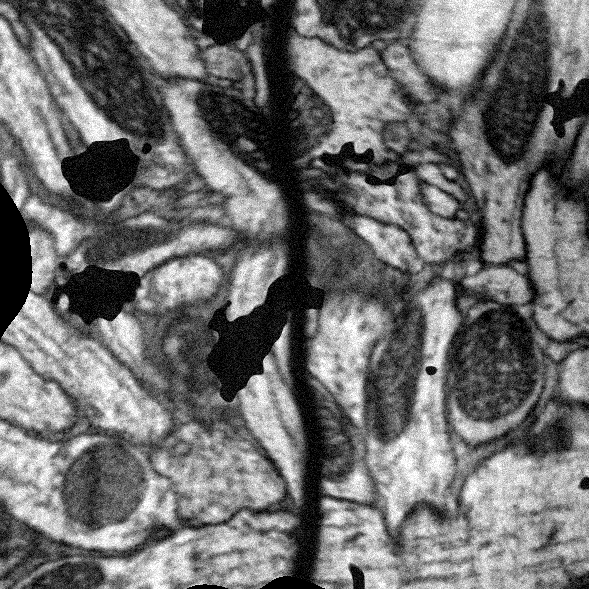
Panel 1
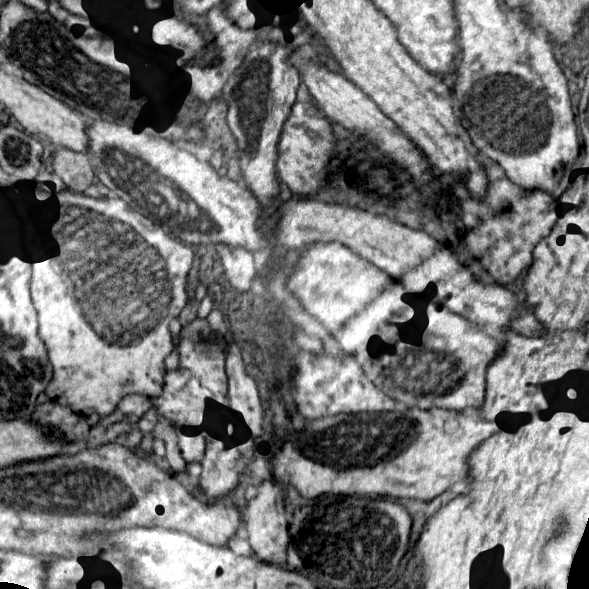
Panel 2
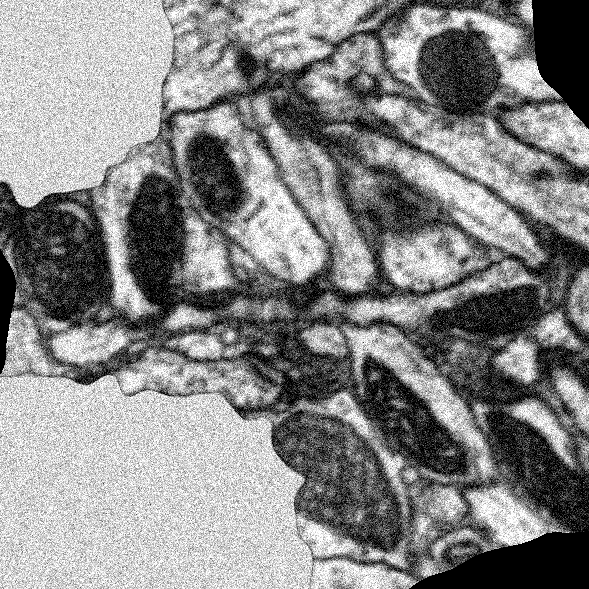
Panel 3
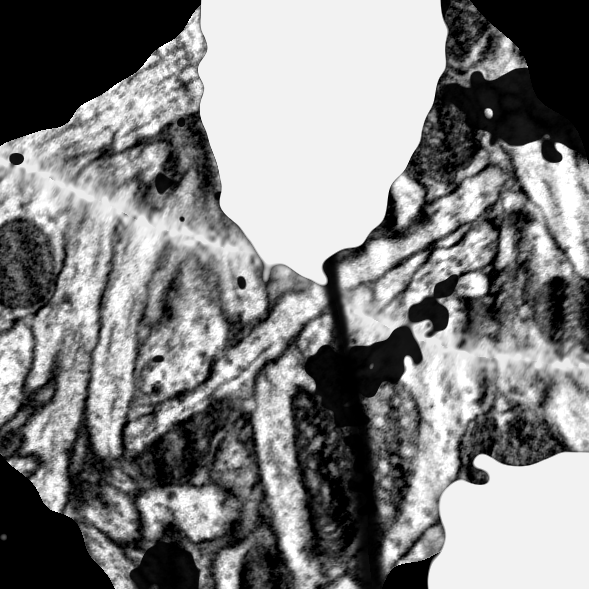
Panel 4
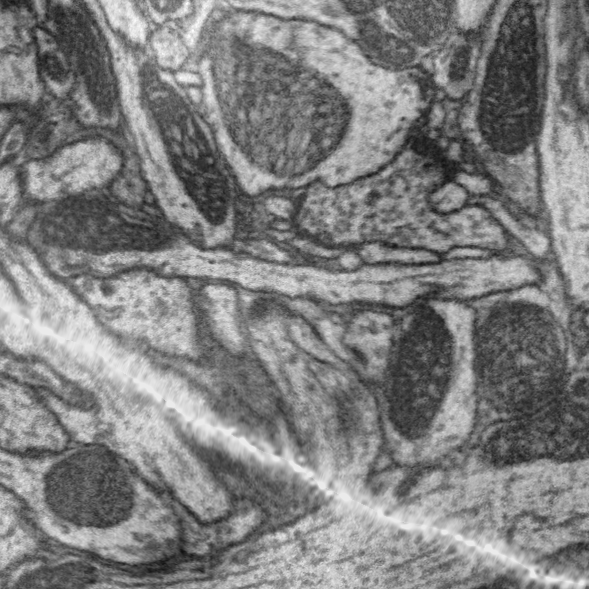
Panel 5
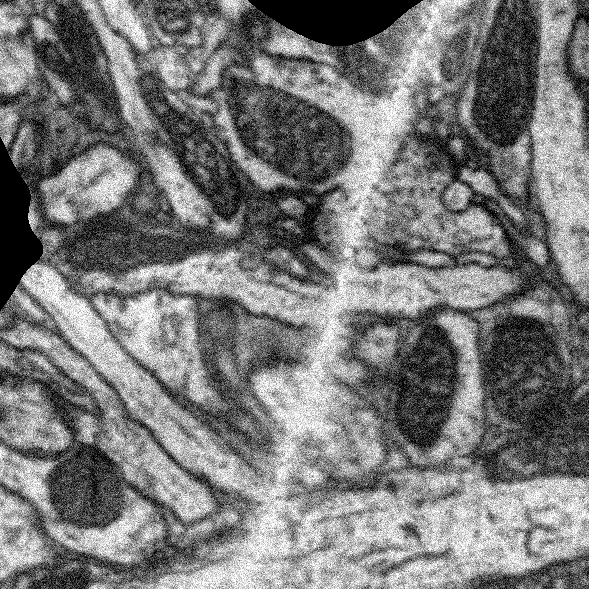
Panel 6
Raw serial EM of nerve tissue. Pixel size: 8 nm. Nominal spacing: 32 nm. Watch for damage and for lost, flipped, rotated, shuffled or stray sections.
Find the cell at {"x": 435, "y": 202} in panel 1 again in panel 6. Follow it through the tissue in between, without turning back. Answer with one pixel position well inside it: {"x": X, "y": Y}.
{"x": 458, "y": 195}

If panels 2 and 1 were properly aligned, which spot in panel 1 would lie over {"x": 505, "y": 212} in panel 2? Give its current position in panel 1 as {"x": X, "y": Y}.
{"x": 206, "y": 476}

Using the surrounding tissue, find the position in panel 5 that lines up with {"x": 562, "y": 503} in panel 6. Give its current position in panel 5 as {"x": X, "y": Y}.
{"x": 548, "y": 491}

